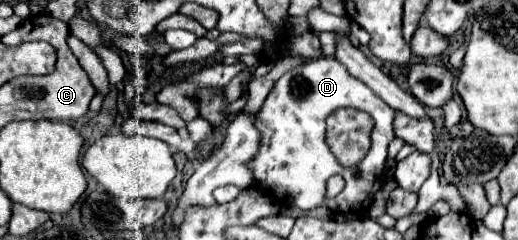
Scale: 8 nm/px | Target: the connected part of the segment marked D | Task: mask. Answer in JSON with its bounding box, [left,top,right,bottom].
[247,57,395,213]

